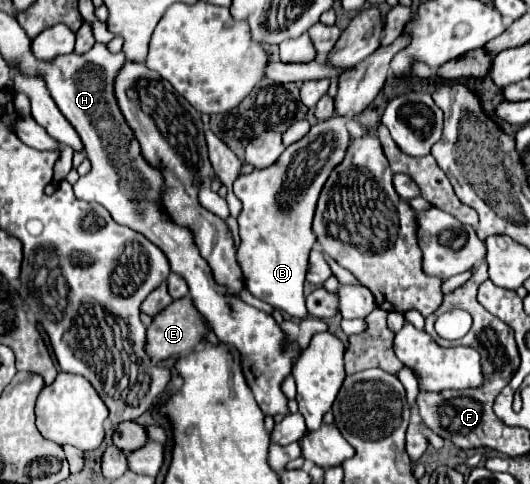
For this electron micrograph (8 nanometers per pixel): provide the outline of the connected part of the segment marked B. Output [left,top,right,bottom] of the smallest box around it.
[233,116,351,318]

